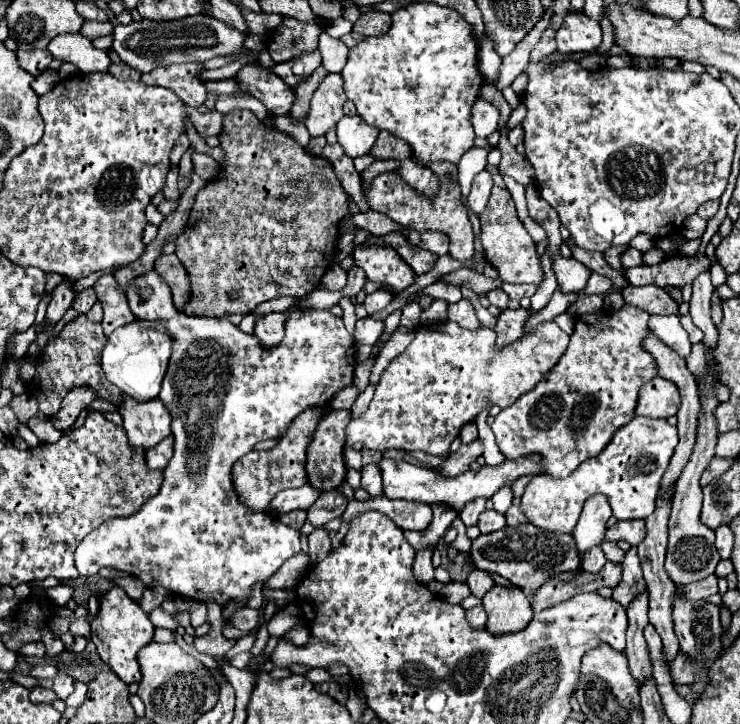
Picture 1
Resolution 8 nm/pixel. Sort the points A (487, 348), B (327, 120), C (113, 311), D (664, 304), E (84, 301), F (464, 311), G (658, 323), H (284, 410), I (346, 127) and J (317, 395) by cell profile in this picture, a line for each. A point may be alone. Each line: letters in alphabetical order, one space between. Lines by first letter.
A
B
C
D
E
F
G
H J
I

